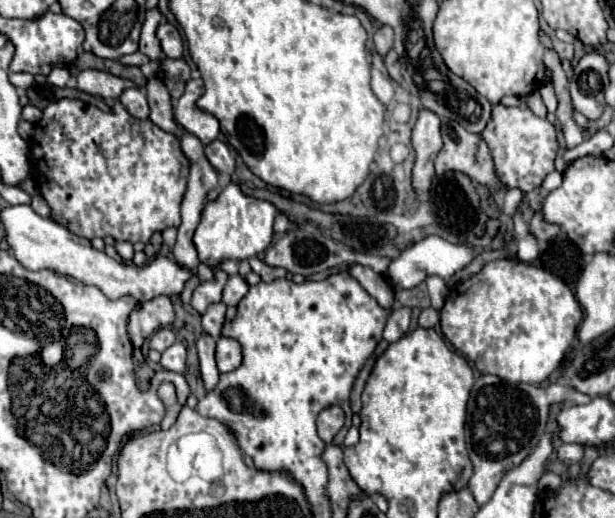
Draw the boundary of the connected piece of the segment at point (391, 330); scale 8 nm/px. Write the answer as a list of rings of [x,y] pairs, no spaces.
[[[402,307],[402,309],[394,309],[386,321],[386,327],[384,327],[384,339],[388,343],[394,343],[398,341],[408,329],[410,329],[410,317],[412,317],[412,311]]]

